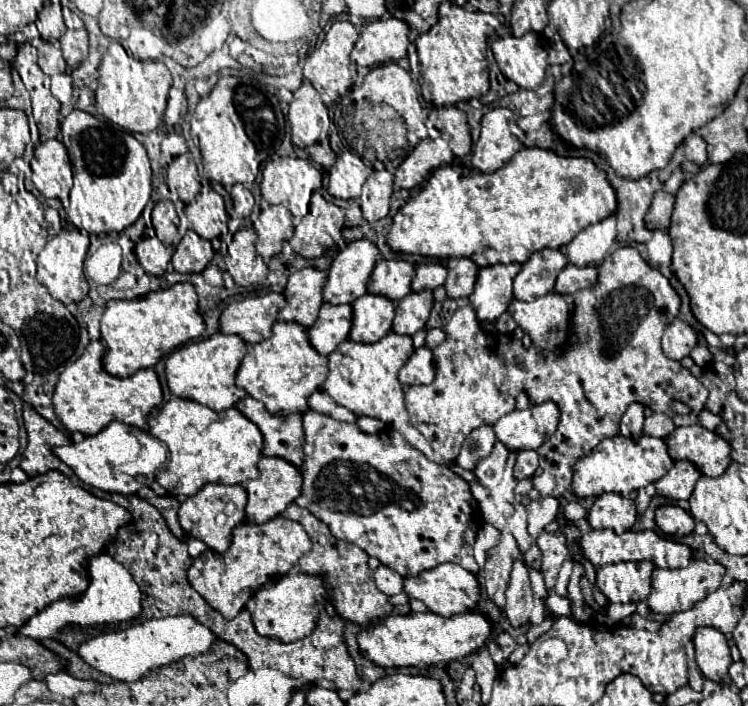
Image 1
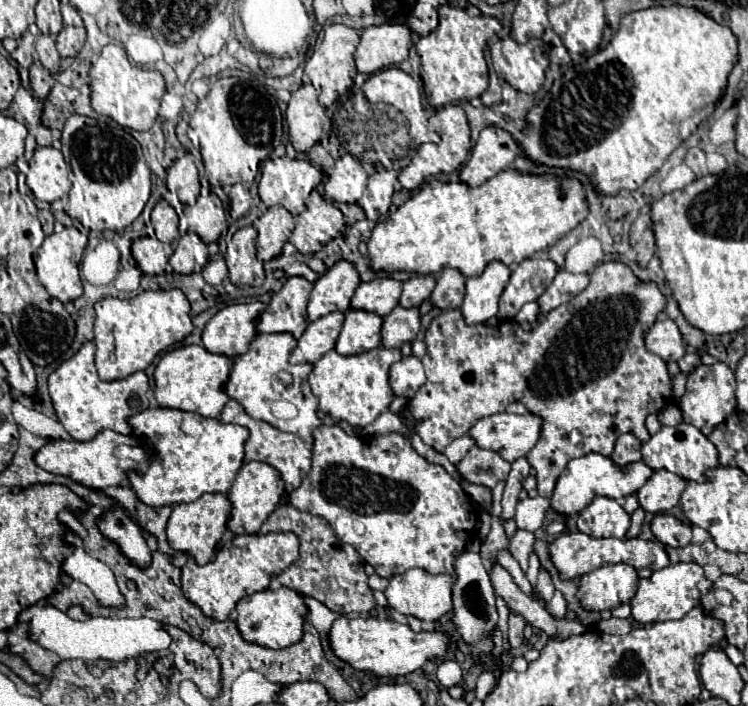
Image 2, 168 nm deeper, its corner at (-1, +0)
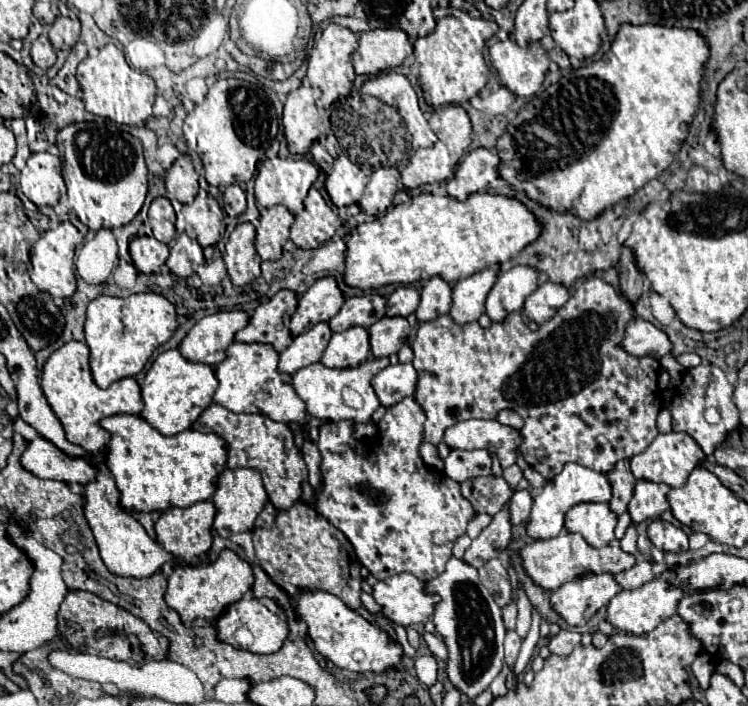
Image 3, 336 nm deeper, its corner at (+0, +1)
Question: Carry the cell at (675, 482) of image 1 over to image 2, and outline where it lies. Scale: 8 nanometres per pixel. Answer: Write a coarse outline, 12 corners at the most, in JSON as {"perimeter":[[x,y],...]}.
{"perimeter":[[666,469],[656,471],[636,493],[652,513],[680,503],[688,481]]}

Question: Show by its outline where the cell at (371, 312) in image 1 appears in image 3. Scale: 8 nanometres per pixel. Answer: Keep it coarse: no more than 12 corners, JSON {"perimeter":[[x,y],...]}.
{"perimeter":[[361,326],[331,336],[321,364],[355,368],[369,356]]}

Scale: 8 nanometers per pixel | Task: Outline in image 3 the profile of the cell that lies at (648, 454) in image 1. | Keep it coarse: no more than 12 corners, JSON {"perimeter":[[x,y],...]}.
{"perimeter":[[575,462],[549,480],[527,522],[533,540],[555,538],[571,506],[609,502],[603,474]]}

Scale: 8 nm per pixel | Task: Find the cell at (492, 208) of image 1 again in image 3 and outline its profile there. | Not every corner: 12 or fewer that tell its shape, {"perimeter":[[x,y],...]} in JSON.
{"perimeter":[[419,194],[347,240],[359,290],[449,284],[541,226],[515,198]]}

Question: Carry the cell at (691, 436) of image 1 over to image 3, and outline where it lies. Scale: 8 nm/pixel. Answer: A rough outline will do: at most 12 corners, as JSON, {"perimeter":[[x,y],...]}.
{"perimeter":[[659,434],[629,466],[637,480],[679,488],[703,458],[687,434]]}

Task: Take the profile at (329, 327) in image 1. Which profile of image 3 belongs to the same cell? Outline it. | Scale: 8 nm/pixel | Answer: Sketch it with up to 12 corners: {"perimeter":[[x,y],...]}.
{"perimeter":[[325,322],[293,338],[277,372],[295,374],[319,362],[331,338]]}

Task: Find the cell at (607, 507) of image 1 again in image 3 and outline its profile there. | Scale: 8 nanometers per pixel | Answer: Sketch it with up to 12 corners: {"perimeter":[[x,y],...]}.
{"perimeter":[[577,504],[567,532],[593,548],[611,544],[617,516],[609,504]]}

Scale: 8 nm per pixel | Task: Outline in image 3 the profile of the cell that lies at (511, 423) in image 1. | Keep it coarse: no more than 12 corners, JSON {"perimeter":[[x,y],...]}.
{"perimeter":[[465,420],[445,430],[457,450],[495,452],[517,460],[521,436],[497,420]]}

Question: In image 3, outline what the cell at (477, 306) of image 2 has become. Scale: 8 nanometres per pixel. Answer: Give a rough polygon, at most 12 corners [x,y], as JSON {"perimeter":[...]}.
{"perimeter":[[481,270],[453,284],[449,316],[475,322],[485,312],[485,294],[497,280]]}

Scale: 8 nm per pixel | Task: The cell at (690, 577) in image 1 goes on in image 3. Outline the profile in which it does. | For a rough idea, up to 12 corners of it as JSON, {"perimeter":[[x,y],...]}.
{"perimeter":[[671,570],[619,592],[605,620],[621,632],[647,634],[685,596],[667,586]]}

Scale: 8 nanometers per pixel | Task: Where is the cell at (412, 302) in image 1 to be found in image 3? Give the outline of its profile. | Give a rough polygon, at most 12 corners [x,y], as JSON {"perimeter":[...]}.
{"perimeter":[[381,318],[367,328],[373,358],[407,342],[405,318]]}

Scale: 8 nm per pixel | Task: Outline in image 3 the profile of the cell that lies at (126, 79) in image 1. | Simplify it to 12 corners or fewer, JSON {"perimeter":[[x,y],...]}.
{"perimeter":[[103,46],[77,66],[87,112],[145,126],[153,78]]}

